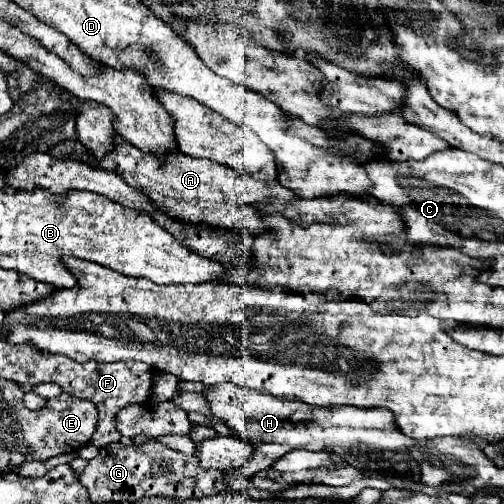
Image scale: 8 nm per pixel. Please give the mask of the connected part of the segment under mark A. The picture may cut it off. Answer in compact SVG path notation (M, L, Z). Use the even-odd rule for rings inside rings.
M118 141L114 151L106 155L104 161L92 161L94 167L102 167L108 171L116 171L128 185L140 187L140 191L148 193L150 199L156 201L156 205L166 207L176 215L176 219L182 221L182 215L192 215L194 221L202 219L212 225L220 225L226 229L246 229L248 233L260 235L266 231L266 225L260 221L256 211L252 209L256 203L262 203L270 197L280 197L286 201L296 199L296 195L282 187L278 181L266 183L256 181L252 177L244 177L238 171L212 163L208 159L196 159L182 153L168 155L166 163L160 163L156 155L142 153L138 147L132 147L128 141Z

